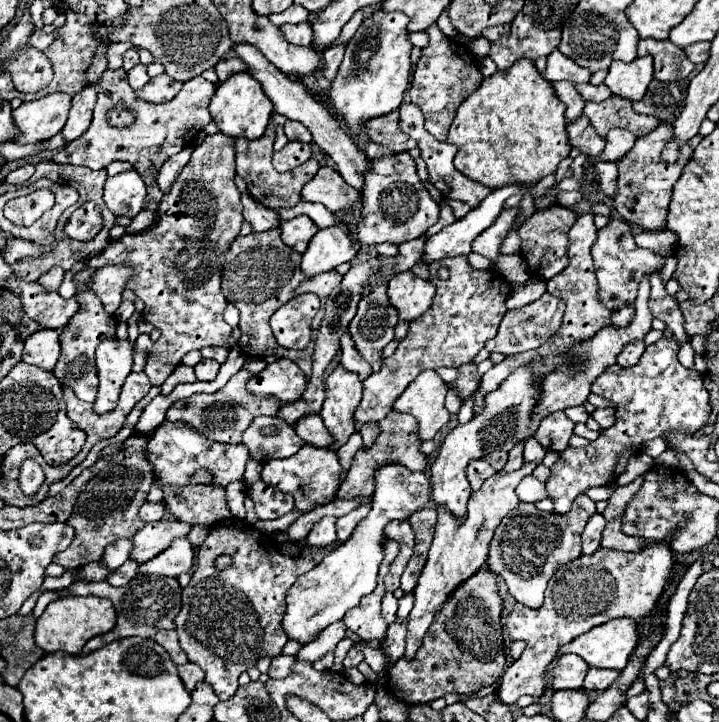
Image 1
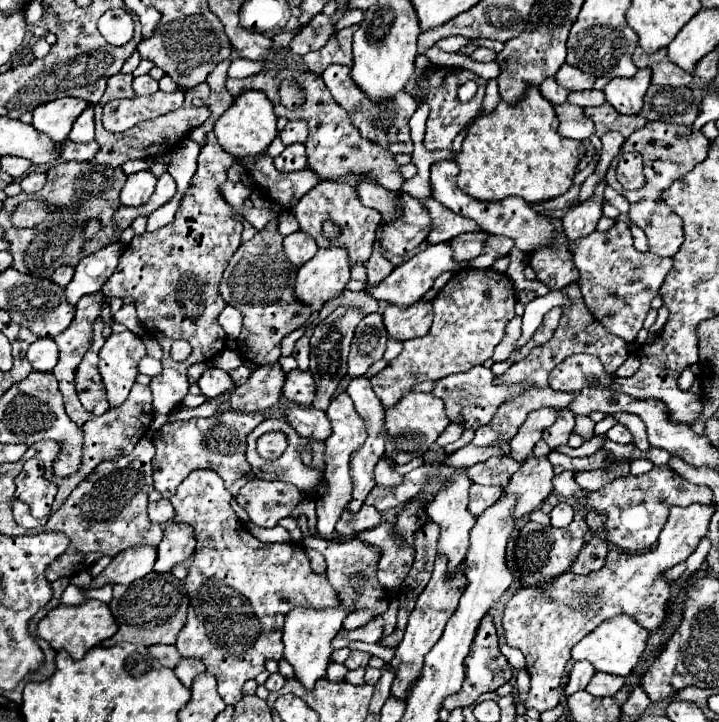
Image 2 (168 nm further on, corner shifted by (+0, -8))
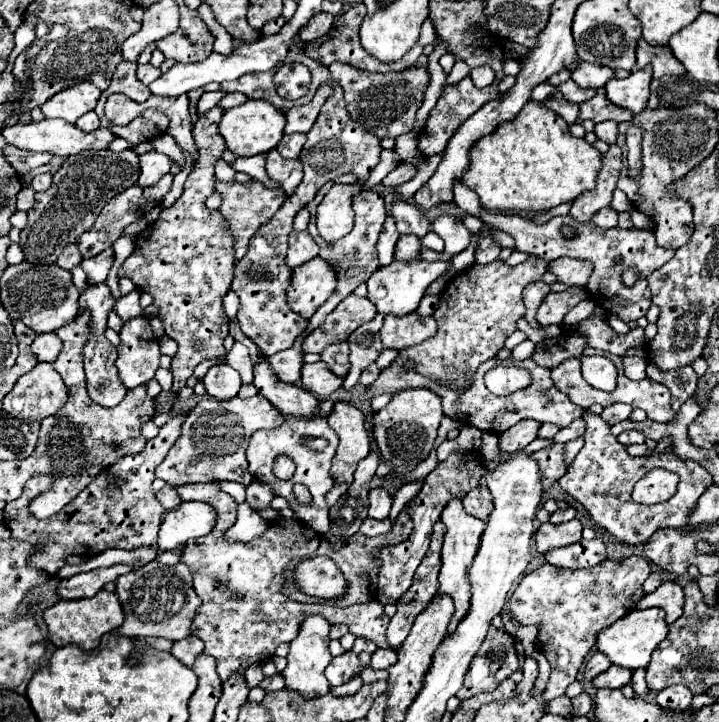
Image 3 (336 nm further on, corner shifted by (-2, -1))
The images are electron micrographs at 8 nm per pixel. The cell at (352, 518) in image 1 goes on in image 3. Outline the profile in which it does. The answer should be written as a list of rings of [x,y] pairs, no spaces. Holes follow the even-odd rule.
[[[376,487],[370,491],[368,495],[370,499],[370,507],[368,507],[368,517],[372,519],[386,519],[390,505],[392,505],[392,497],[388,495],[388,491],[384,487]]]

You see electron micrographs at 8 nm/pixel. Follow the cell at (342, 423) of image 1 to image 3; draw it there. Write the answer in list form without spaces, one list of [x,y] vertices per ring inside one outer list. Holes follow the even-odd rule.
[[[336,401],[334,407],[332,407],[332,413],[328,415],[328,425],[338,433],[340,437],[340,445],[338,445],[338,451],[334,455],[334,461],[332,461],[332,469],[330,469],[330,475],[334,479],[334,487],[328,491],[326,495],[326,503],[328,507],[332,507],[346,491],[348,491],[348,485],[352,483],[352,475],[356,471],[356,465],[360,459],[364,459],[370,451],[370,439],[368,439],[368,433],[364,429],[364,413],[348,403],[348,401]]]

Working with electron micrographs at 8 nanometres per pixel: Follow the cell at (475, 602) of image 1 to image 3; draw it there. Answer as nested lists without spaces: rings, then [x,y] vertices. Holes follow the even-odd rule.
[[[494,625],[488,629],[488,635],[482,643],[482,653],[478,653],[464,677],[462,689],[456,693],[460,701],[470,699],[482,691],[494,691],[504,679],[508,679],[518,669],[518,657],[514,639],[504,635]]]

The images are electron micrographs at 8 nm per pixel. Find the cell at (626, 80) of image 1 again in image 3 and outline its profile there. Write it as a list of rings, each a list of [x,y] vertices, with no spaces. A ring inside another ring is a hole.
[[[646,65],[644,69],[632,71],[626,79],[610,79],[606,83],[606,95],[612,103],[632,109],[640,113],[646,107],[650,95],[650,81],[652,81],[652,67]]]

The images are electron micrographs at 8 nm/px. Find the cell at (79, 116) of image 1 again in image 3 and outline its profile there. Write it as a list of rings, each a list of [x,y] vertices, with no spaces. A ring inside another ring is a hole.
[[[88,111],[88,113],[84,113],[84,115],[76,121],[76,127],[82,129],[84,133],[90,133],[90,131],[96,131],[96,129],[100,127],[100,119],[98,119],[98,115],[96,115],[94,111]]]

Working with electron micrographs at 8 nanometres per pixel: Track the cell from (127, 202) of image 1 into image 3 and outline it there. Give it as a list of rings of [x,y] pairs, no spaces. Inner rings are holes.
[[[152,151],[146,153],[144,157],[140,157],[140,179],[138,185],[142,187],[150,187],[156,185],[160,181],[160,177],[164,177],[164,173],[170,171],[170,157]]]

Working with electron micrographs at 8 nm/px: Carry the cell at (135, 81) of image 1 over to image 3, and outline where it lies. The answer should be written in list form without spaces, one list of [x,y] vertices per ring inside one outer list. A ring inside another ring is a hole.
[[[138,65],[138,79],[144,83],[144,85],[150,85],[152,81],[156,81],[160,77],[160,69],[152,67],[152,65]]]

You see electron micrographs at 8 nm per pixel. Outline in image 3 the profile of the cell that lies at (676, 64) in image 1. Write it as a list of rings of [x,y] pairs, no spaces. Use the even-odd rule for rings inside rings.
[[[640,39],[638,47],[636,47],[636,55],[638,55],[636,67],[644,67],[650,63],[654,67],[656,79],[664,77],[664,75],[684,75],[686,73],[684,65],[680,65],[680,61],[676,61],[670,47],[652,47],[644,39]]]

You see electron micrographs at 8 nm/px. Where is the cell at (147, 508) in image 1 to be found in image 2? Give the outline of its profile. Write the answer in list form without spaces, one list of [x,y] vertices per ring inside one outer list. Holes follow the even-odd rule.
[[[160,498],[158,502],[148,504],[148,516],[156,524],[166,524],[166,522],[170,522],[174,518],[174,508],[172,508],[170,500]]]

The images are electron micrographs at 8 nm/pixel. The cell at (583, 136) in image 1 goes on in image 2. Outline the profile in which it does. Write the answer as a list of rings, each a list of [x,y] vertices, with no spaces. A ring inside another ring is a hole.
[[[554,104],[554,112],[560,120],[560,128],[558,132],[564,138],[576,138],[576,140],[584,140],[588,136],[594,134],[594,124],[590,118],[584,116],[580,106],[574,104]]]

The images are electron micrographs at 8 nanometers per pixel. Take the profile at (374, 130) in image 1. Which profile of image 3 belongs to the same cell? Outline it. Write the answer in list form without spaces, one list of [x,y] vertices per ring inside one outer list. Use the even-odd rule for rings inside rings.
[[[342,61],[332,63],[328,69],[330,69],[330,75],[344,89],[344,101],[350,117],[356,119],[368,133],[380,139],[382,137],[396,139],[412,131],[416,121],[416,111],[422,105],[422,97],[430,81],[430,75],[426,69],[412,67],[400,73],[368,73]]]

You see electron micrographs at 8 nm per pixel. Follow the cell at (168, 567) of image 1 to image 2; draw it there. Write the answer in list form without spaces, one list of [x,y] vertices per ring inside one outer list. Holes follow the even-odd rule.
[[[168,522],[164,526],[164,538],[158,546],[158,558],[154,570],[170,572],[176,564],[186,564],[194,554],[194,546],[196,538],[192,526]]]

